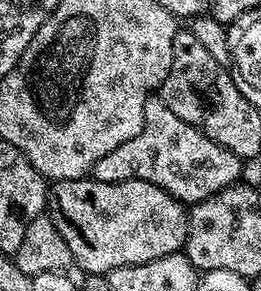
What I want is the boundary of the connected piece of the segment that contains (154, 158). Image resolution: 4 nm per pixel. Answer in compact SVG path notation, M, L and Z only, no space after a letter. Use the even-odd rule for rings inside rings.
M149 97L144 110L142 133L138 137L130 137L118 149L106 153L102 161L93 165L91 178L103 183L117 183L141 179L163 187L166 193L174 196L179 203L195 205L222 189L241 182L240 167L242 160L224 147L220 147L210 137L206 137L182 117L174 117L170 109L159 97Z

